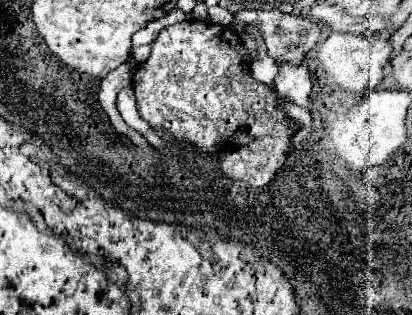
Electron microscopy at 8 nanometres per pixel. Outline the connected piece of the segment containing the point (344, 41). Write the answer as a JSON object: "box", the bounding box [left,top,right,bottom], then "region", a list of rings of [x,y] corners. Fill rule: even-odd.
{"box":[318,32,392,94],"region":[[[332,32],[318,48],[318,60],[322,62],[326,74],[340,84],[344,90],[354,94],[362,94],[364,90],[374,90],[384,80],[384,66],[392,58],[392,44],[390,40],[376,38],[372,34],[352,34],[352,32]],[[378,46],[378,52],[376,52]],[[360,52],[360,58],[356,58]],[[370,52],[370,54],[368,54]]]}

